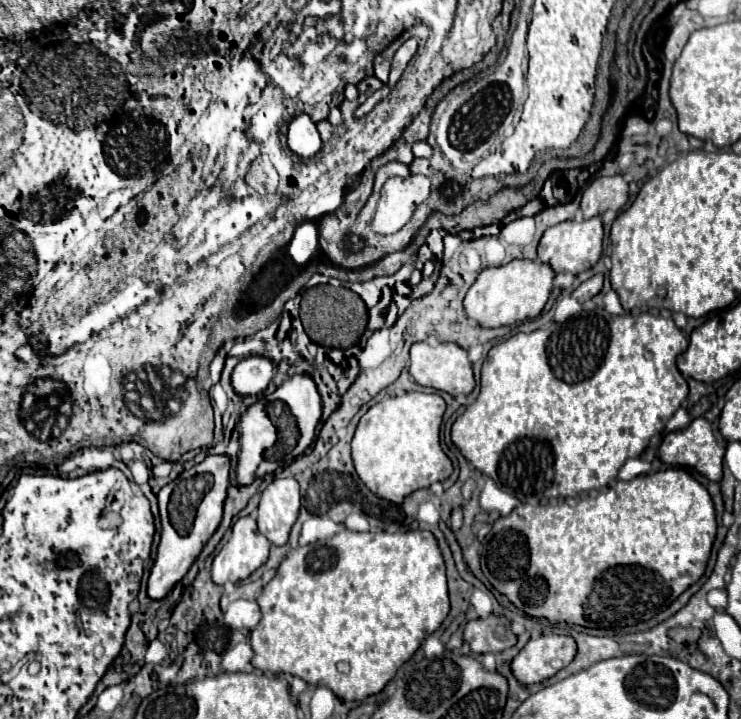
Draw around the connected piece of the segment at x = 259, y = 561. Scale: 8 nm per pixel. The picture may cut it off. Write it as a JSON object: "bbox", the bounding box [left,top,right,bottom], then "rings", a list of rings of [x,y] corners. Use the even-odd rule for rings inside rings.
{"bbox":[212,515,270,585],"rings":[[[252,515],[240,517],[232,525],[232,535],[230,535],[228,543],[222,547],[222,551],[212,561],[212,581],[218,585],[224,585],[226,581],[238,583],[238,581],[248,579],[258,567],[262,567],[266,563],[268,549],[270,549],[270,541],[258,531],[256,519]]]}

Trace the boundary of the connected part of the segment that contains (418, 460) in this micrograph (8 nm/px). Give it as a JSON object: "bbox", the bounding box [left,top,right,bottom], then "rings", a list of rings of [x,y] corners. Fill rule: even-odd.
{"bbox":[352,391,452,503],"rings":[[[410,391],[384,397],[360,419],[352,439],[352,459],[358,477],[378,497],[402,503],[416,489],[444,481],[452,473],[452,461],[440,447],[440,425],[446,403],[438,393]]]}

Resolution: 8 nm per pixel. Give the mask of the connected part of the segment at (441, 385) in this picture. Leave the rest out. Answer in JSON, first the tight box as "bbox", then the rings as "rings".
{"bbox":[410,341,474,395],"rings":[[[418,341],[410,349],[410,375],[416,383],[424,387],[432,387],[436,391],[446,391],[450,395],[468,395],[474,389],[474,371],[472,363],[468,359],[468,351],[462,349],[458,343],[438,343],[428,345],[424,341]]]}

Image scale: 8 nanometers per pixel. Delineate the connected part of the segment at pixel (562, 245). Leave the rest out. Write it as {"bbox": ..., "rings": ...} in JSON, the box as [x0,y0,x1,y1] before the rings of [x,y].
{"bbox":[538,215,604,275],"rings":[[[596,215],[592,219],[584,219],[584,221],[576,221],[576,219],[562,221],[544,231],[540,245],[538,245],[538,259],[542,263],[550,263],[556,273],[566,271],[566,273],[578,275],[598,263],[598,259],[602,255],[602,237],[604,237],[604,231],[602,231],[600,215]]]}

